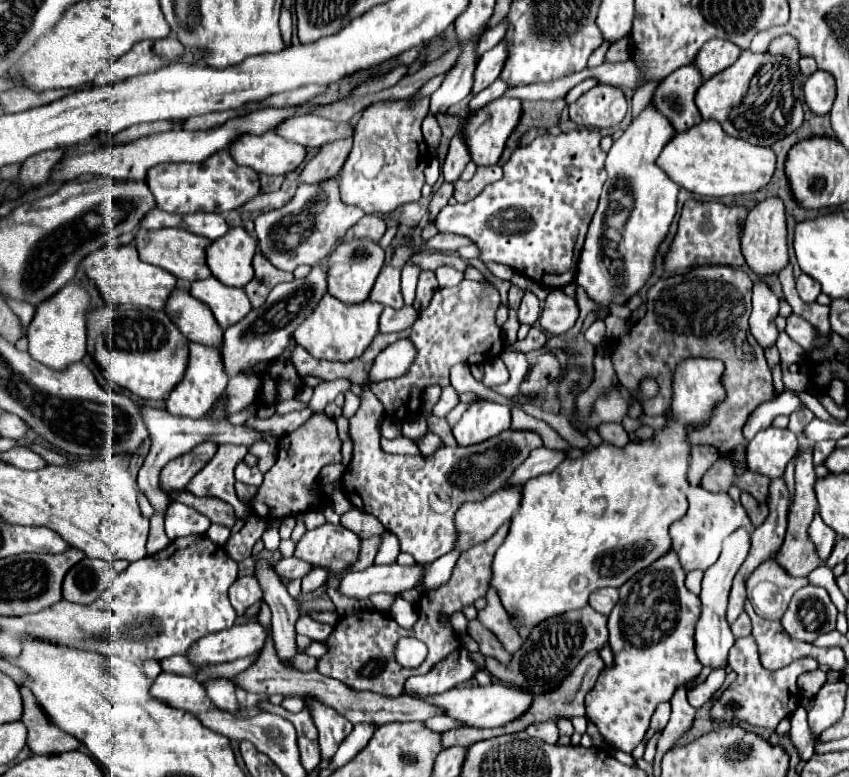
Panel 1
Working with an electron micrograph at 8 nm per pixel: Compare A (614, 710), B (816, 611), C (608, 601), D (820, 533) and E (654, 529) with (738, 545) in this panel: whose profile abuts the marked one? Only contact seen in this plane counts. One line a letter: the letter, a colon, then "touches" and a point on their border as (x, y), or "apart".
A: touches (695, 630)
B: apart
C: apart
D: apart
E: apart

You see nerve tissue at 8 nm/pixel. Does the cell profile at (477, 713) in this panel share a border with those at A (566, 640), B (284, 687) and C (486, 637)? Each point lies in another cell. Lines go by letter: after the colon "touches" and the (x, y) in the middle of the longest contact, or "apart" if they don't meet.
A: touches (514, 687)
B: touches (425, 702)
C: apart

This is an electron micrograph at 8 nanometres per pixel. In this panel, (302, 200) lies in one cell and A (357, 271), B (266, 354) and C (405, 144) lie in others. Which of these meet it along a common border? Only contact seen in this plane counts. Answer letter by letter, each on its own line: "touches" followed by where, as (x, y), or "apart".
A: touches (333, 249)
B: touches (318, 262)
C: touches (345, 202)

